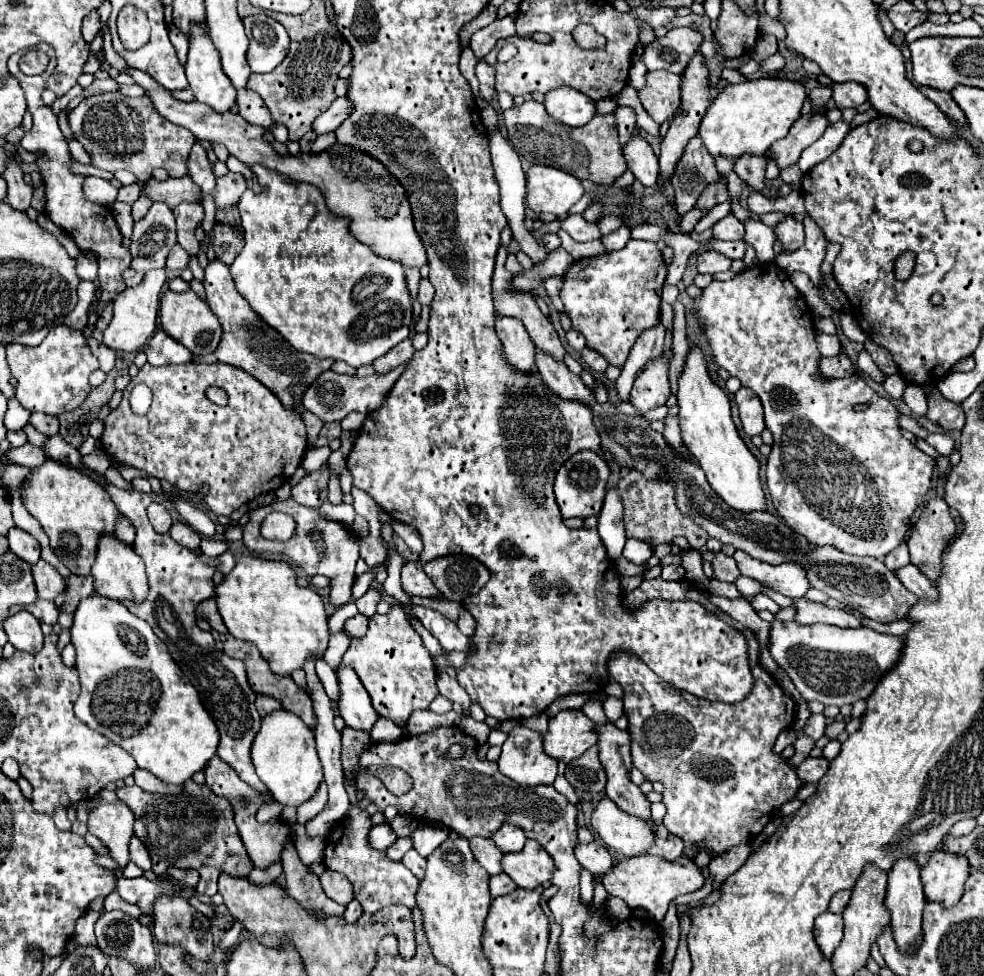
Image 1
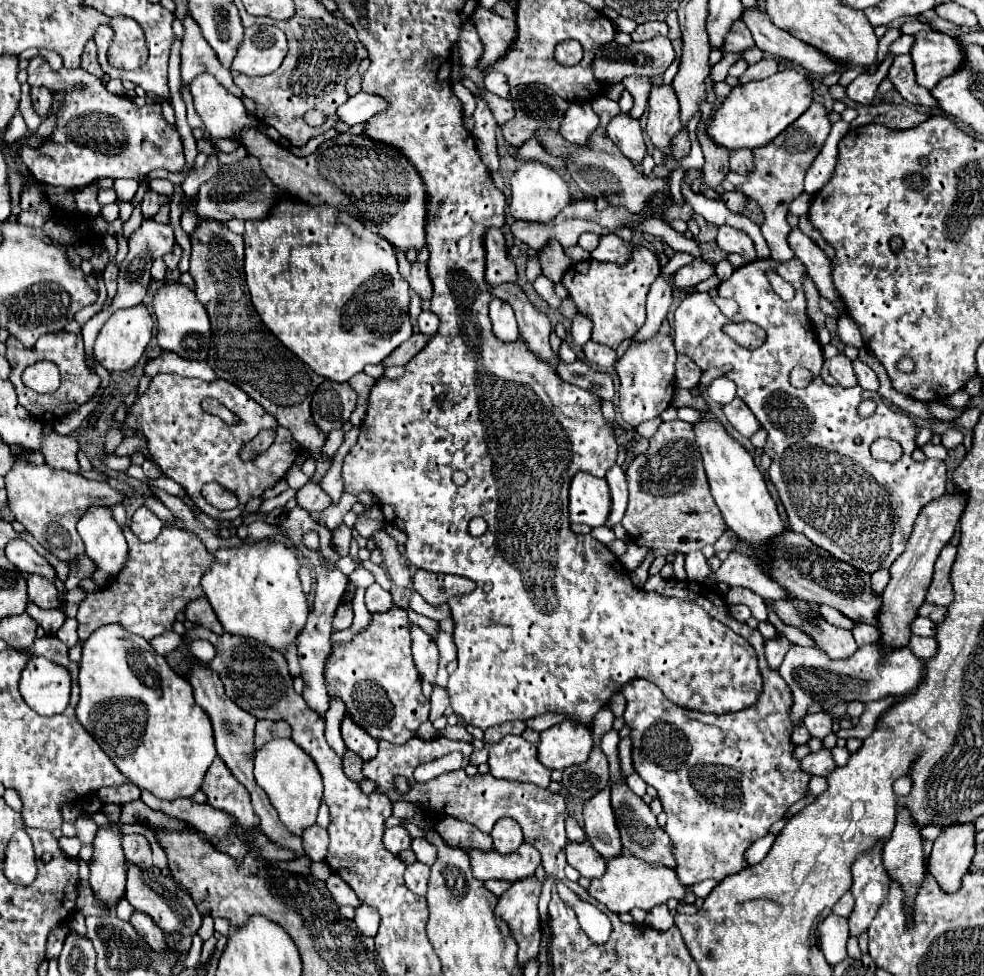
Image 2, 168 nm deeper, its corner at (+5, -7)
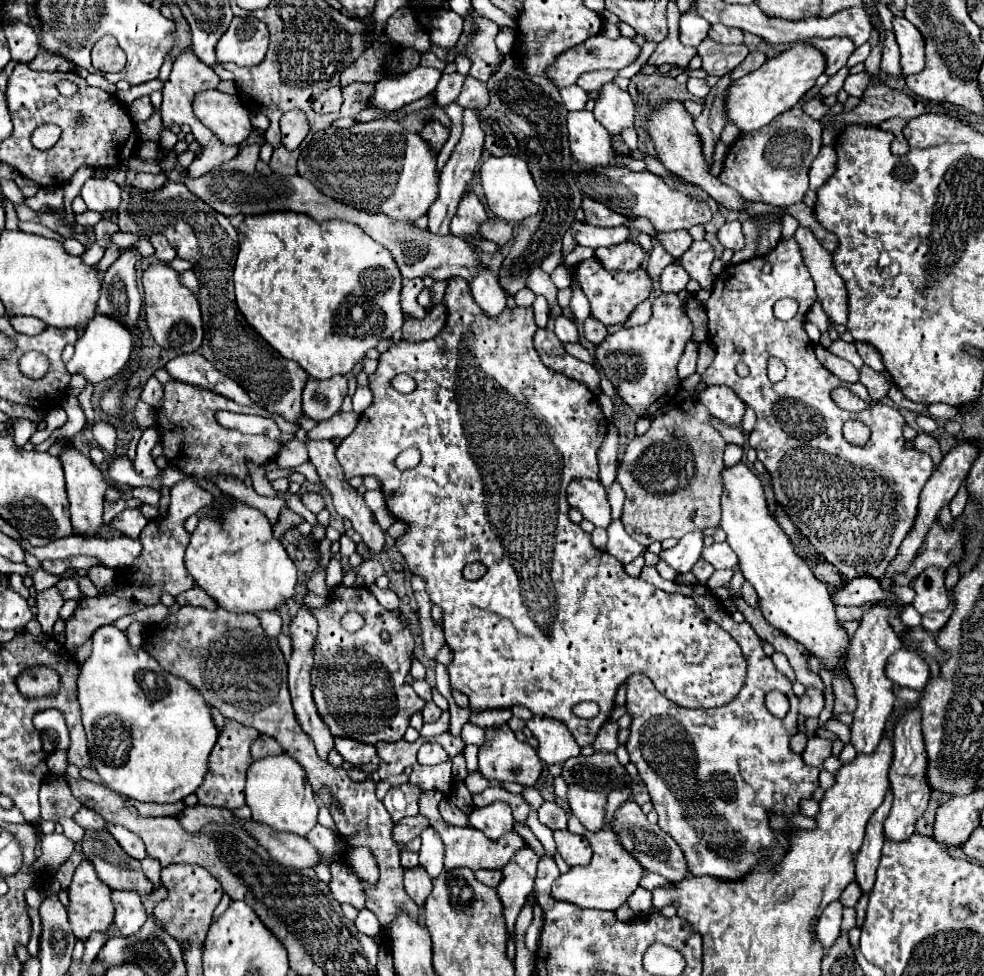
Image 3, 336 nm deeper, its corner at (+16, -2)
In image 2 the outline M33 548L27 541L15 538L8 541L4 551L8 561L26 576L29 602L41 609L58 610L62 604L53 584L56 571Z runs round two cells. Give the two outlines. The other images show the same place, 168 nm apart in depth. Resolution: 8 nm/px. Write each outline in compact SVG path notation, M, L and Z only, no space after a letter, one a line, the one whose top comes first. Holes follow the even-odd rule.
M15 538L8 541L4 551L8 561L15 565L22 574L37 573L54 579L56 571L53 566L33 548L27 541Z
M28 573L25 576L29 602L32 601L37 607L45 610L58 610L61 607L59 592L53 584L54 579L37 573Z

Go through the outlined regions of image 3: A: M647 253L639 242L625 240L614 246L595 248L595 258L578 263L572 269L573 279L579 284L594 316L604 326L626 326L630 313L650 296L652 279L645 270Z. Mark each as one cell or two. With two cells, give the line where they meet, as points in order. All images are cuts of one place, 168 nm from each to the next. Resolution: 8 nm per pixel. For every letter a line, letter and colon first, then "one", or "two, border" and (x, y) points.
A: two, border (595, 257), (609, 271), (630, 271), (644, 266)

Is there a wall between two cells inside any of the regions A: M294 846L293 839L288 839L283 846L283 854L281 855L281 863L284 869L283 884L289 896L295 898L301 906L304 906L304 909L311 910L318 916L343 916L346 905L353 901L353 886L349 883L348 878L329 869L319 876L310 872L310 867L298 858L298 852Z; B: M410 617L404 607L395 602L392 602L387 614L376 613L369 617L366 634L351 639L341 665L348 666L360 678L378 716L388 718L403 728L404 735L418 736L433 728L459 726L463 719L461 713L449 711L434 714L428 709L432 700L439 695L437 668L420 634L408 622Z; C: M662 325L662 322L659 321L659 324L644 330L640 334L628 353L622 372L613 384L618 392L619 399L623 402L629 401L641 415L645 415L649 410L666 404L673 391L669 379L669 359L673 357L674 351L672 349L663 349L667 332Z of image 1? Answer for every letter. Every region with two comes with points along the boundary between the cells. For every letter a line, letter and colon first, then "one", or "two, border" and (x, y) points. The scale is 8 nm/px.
A: two, border (319, 876), (318, 880), (323, 891), (333, 901), (345, 906)
B: two, border (427, 709), (416, 710), (407, 719), (404, 728)
C: two, border (663, 349), (656, 357), (646, 361), (635, 374), (628, 395), (629, 400)

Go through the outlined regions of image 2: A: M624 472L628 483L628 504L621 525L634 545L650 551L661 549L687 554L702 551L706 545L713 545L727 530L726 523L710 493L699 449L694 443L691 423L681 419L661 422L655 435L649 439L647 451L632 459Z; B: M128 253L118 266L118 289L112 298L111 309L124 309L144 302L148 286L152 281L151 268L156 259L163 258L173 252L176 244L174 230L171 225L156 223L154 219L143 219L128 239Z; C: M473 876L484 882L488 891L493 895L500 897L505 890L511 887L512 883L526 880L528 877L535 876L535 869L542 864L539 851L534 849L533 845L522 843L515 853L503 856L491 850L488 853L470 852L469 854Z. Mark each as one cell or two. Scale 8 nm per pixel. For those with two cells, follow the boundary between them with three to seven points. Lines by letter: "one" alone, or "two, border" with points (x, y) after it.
A: one
B: one
C: two, border (484, 882), (488, 879), (502, 879), (511, 883)

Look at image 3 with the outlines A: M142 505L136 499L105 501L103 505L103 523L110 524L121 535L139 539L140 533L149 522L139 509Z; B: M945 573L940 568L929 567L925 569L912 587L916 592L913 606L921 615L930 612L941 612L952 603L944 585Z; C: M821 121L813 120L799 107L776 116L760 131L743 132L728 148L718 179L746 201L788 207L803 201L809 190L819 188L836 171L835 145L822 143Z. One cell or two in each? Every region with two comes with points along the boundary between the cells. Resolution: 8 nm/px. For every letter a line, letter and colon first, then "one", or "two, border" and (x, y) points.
A: two, border (138, 509), (136, 507), (123, 509), (108, 523)
B: one
C: two, border (823, 145), (809, 165), (807, 173), (809, 189)

